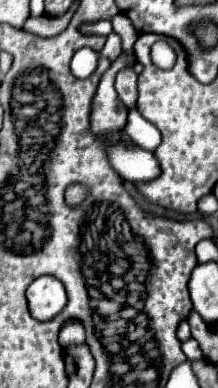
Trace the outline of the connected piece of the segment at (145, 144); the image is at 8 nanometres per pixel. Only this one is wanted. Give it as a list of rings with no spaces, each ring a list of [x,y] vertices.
[[[136,109],[128,111],[128,125],[126,125],[126,135],[142,149],[154,151],[160,143],[160,131],[148,123]]]

